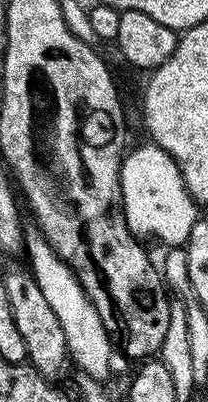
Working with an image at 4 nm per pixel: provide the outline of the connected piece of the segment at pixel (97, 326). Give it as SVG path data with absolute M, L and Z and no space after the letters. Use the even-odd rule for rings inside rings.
M41 236L27 237L24 242L24 254L30 257L28 269L33 274L36 284L40 284L40 292L48 299L52 312L60 320L60 328L64 328L64 336L70 353L69 361L79 367L81 373L94 378L100 383L107 381L110 374L110 361L114 358L114 350L110 347L112 335L106 331L104 324L92 320L92 307L90 297L82 291L73 270L54 253L52 247ZM91 318L91 322L90 322Z

